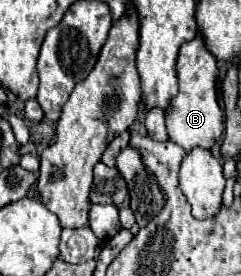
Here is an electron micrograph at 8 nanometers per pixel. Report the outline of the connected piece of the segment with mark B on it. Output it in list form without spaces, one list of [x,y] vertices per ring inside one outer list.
[[[200,35],[194,41],[188,41],[180,47],[180,55],[176,61],[178,75],[178,95],[172,97],[168,113],[166,113],[166,131],[168,139],[180,145],[186,153],[194,147],[212,149],[214,143],[224,133],[224,117],[216,99],[216,57],[208,53]]]

